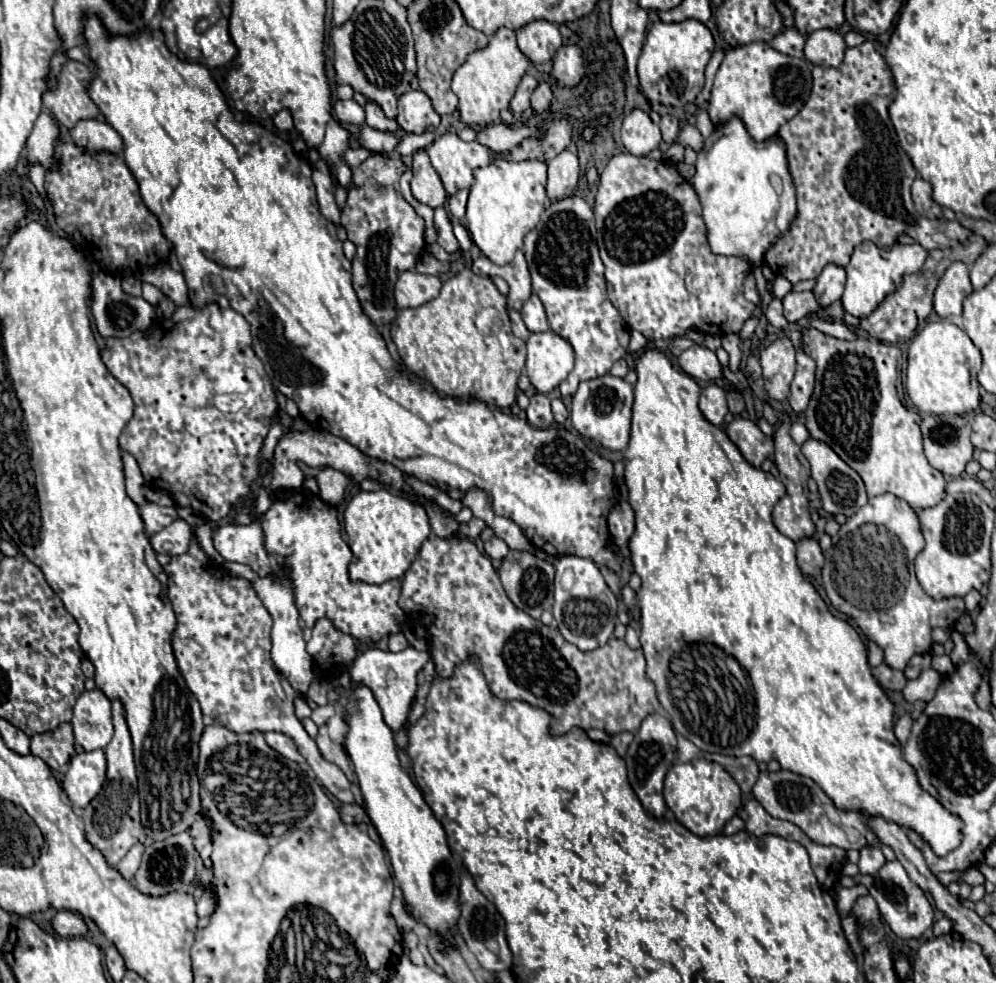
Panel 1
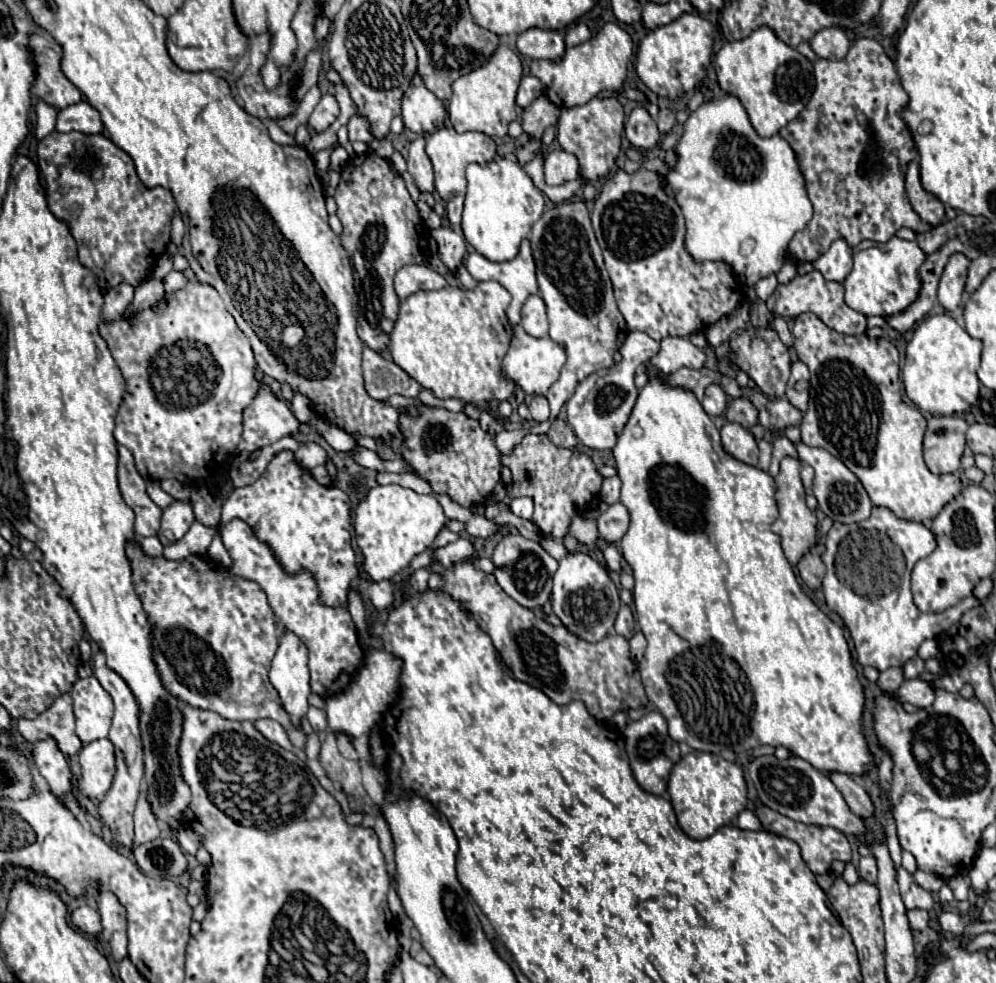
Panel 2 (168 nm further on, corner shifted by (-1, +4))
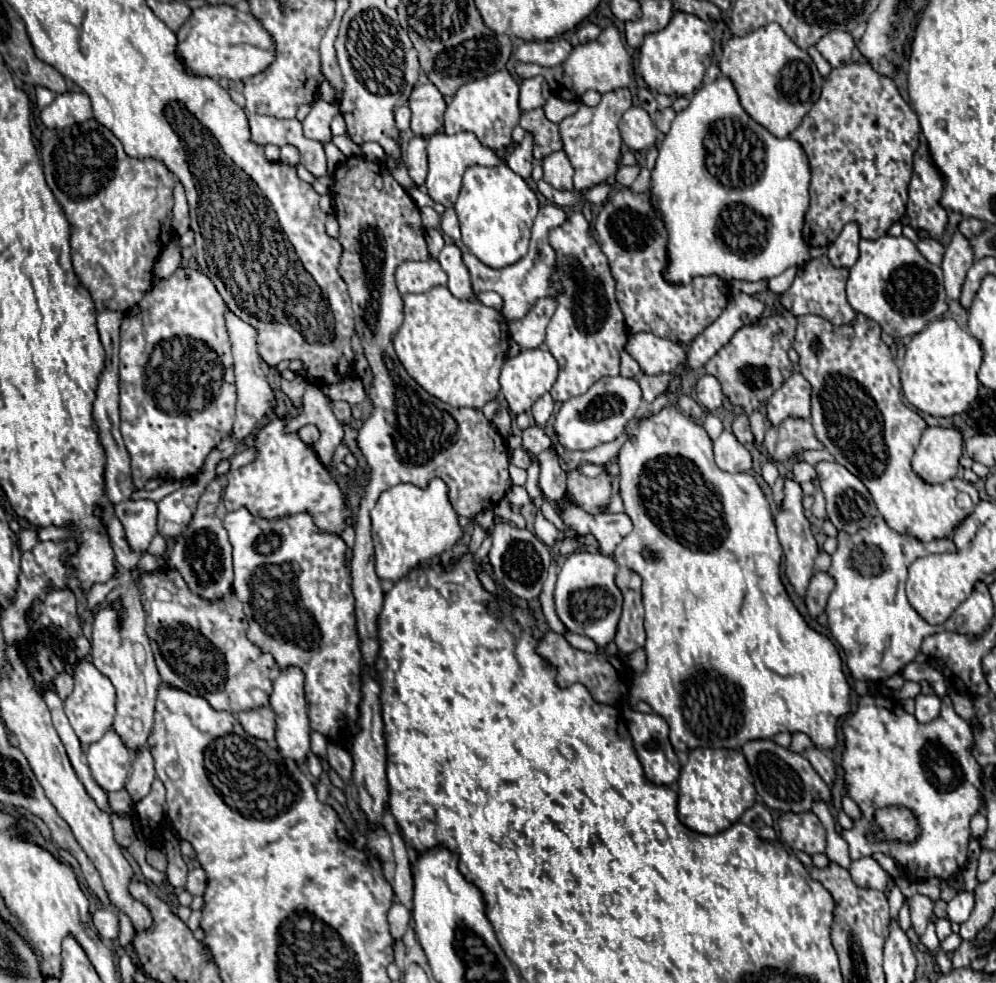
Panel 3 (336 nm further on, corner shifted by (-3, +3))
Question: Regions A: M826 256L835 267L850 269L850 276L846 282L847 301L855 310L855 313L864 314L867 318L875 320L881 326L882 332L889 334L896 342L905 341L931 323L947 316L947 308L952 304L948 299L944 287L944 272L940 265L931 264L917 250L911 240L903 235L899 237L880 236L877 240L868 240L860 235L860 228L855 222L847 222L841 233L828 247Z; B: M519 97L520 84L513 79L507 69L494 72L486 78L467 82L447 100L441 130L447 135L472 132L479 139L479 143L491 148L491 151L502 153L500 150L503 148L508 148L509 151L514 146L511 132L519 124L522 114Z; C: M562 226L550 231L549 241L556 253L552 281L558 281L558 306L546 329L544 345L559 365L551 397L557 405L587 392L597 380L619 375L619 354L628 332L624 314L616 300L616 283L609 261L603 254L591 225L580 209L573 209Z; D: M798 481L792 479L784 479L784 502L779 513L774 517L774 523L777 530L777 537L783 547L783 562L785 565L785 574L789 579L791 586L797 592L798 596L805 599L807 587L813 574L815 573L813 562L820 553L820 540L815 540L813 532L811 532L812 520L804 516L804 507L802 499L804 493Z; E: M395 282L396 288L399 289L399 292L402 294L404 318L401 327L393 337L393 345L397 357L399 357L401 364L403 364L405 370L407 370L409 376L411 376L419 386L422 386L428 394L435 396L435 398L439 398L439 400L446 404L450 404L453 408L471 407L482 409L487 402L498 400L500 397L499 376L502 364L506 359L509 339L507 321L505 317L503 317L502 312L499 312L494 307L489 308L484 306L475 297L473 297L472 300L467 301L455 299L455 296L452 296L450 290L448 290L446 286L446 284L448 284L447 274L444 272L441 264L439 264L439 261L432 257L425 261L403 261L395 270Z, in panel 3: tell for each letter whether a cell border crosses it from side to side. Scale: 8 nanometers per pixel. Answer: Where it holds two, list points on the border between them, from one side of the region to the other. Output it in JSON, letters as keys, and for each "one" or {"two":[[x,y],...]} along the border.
{"A":{"two":[[862,238],[858,243],[858,257],[850,269]]},"B":"one","C":"one","D":"one","E":{"two":[[445,285],[439,284],[426,291],[402,294]]}}

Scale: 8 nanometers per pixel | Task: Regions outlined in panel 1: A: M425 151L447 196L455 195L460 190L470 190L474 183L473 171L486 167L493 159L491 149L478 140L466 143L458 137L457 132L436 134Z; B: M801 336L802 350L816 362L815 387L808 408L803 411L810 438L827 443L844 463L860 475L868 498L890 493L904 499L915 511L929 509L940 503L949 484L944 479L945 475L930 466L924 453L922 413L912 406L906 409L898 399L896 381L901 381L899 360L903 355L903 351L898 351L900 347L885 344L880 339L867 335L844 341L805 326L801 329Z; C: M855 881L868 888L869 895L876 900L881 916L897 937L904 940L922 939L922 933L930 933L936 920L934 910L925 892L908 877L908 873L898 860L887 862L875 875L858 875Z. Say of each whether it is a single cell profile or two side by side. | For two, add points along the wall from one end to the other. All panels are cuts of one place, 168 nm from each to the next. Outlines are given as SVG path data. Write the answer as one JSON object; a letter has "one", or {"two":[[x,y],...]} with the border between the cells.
{"A":"one","B":"one","C":"one"}

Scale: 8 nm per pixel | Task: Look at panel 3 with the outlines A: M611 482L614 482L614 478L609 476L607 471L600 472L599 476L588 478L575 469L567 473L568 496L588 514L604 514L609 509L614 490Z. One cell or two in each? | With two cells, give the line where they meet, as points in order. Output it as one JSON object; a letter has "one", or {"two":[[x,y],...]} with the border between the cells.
{"A":"one"}

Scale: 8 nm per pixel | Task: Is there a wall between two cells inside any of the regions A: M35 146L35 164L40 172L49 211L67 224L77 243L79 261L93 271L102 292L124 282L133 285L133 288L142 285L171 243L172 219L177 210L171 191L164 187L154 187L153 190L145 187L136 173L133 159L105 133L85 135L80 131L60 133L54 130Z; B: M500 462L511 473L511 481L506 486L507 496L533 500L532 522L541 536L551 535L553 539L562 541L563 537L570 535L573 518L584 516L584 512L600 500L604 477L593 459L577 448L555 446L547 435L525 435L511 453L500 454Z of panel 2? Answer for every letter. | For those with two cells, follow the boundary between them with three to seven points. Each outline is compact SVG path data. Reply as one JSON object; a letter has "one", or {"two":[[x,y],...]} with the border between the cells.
{"A":"one","B":"one"}

